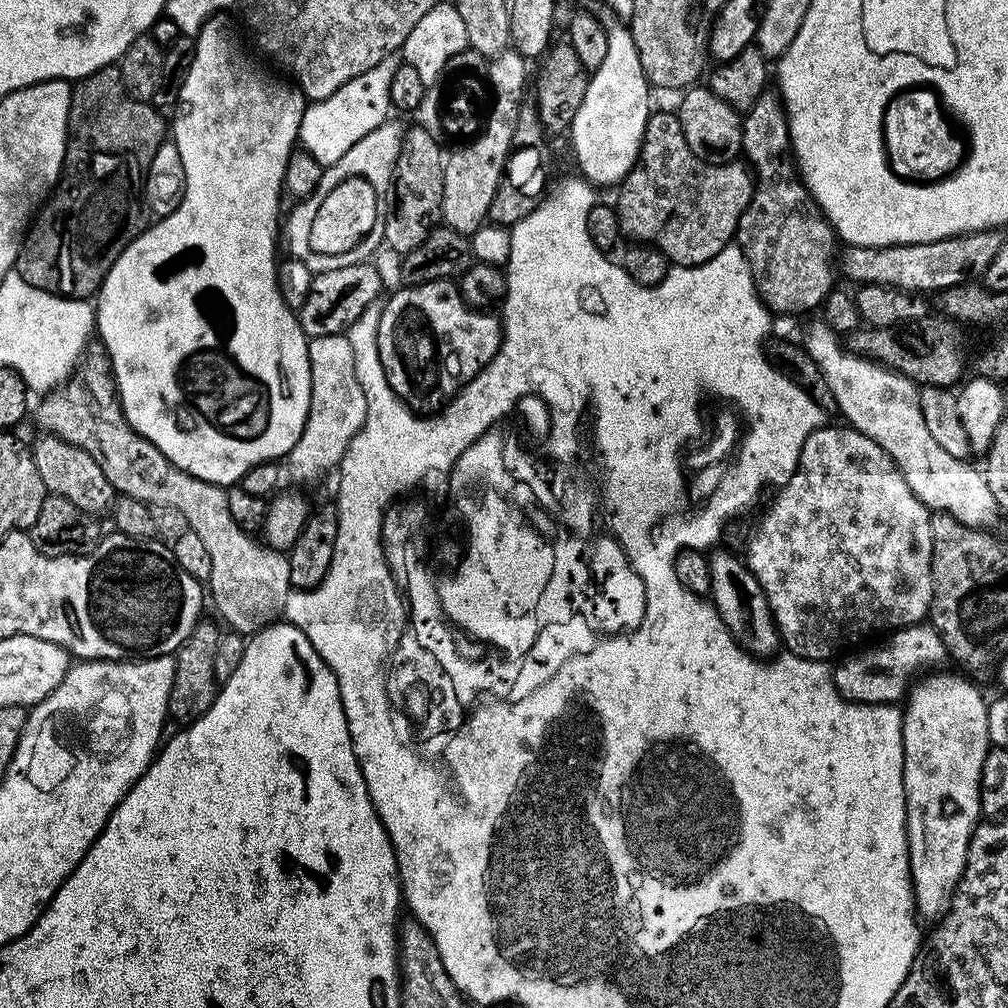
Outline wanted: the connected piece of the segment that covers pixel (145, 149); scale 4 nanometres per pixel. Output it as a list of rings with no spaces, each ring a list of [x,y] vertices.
[[[100,68],[72,89],[68,115],[68,145],[60,180],[46,203],[37,211],[16,255],[14,271],[30,286],[70,300],[88,300],[100,291],[100,283],[122,250],[146,227],[144,179],[158,146],[166,140],[166,116],[147,100],[135,100],[124,91],[120,69]]]

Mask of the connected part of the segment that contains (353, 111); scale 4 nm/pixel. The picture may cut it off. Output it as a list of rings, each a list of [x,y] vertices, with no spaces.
[[[392,52],[378,66],[366,70],[366,74],[358,74],[358,78],[350,78],[346,86],[334,90],[330,98],[309,103],[304,110],[300,123],[299,143],[303,151],[309,152],[322,165],[333,164],[354,146],[354,142],[362,142],[370,130],[385,123],[389,119],[388,112],[392,108],[390,102],[390,81],[394,78],[394,70],[402,63],[400,52]]]

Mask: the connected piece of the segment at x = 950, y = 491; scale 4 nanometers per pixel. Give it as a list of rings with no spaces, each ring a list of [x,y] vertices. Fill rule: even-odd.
[[[816,318],[802,337],[804,349],[810,354],[810,358],[814,358],[814,362],[818,362],[822,374],[826,374],[826,382],[830,382],[830,390],[834,390],[839,415],[844,415],[851,427],[857,428],[862,434],[878,442],[882,450],[886,450],[886,454],[900,467],[900,473],[906,478],[910,490],[914,490],[917,498],[933,513],[947,514],[968,527],[981,529],[987,529],[996,519],[1001,519],[1000,507],[994,494],[990,494],[990,486],[983,471],[979,467],[971,468],[968,460],[959,460],[954,458],[954,454],[946,454],[946,450],[942,450],[942,446],[934,442],[930,430],[926,430],[926,418],[922,418],[917,385],[905,376],[891,372],[889,368],[881,368],[875,360],[855,356],[847,347],[842,346],[841,341],[839,344],[836,340],[839,340],[838,333],[822,318]]]

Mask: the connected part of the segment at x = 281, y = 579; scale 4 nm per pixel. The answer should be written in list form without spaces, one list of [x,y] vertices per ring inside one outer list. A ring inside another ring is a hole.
[[[89,343],[72,375],[41,400],[44,401],[34,408],[40,430],[61,436],[70,442],[70,446],[86,450],[86,454],[102,466],[102,474],[110,478],[119,495],[140,500],[149,506],[161,504],[182,510],[182,518],[186,518],[190,531],[202,538],[210,554],[207,583],[212,587],[212,600],[231,631],[255,634],[283,617],[286,598],[293,591],[287,555],[240,529],[238,522],[230,518],[226,491],[221,485],[186,474],[128,425],[116,395],[112,363],[104,353],[103,344]]]

